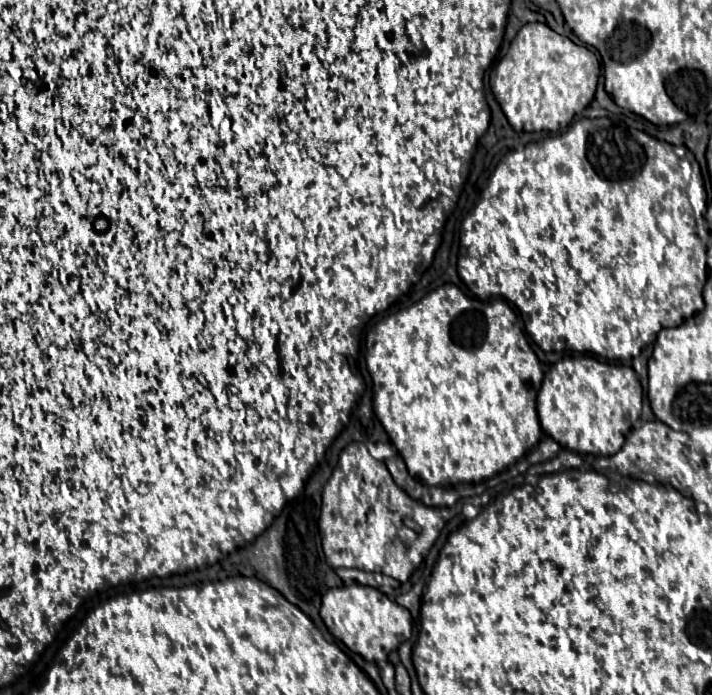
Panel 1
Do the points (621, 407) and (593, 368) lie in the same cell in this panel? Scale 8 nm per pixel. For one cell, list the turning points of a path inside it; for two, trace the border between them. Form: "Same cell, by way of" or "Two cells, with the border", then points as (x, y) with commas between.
Same cell, by way of (605, 395)

